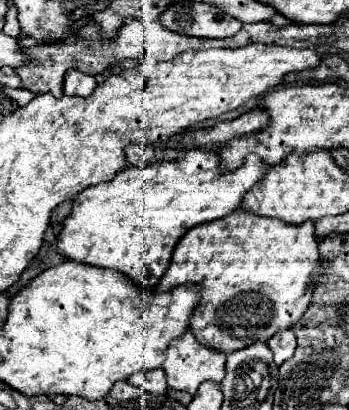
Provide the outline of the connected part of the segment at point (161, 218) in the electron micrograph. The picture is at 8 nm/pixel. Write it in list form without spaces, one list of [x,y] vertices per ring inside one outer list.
[[[202,148],[182,150],[182,158],[170,162],[156,160],[142,168],[124,168],[112,180],[76,196],[72,214],[58,236],[58,252],[76,262],[116,268],[144,290],[154,290],[170,264],[176,242],[196,224],[224,218],[236,210],[244,194],[262,180],[266,168],[262,158],[248,154],[240,168],[222,172],[220,154]]]

